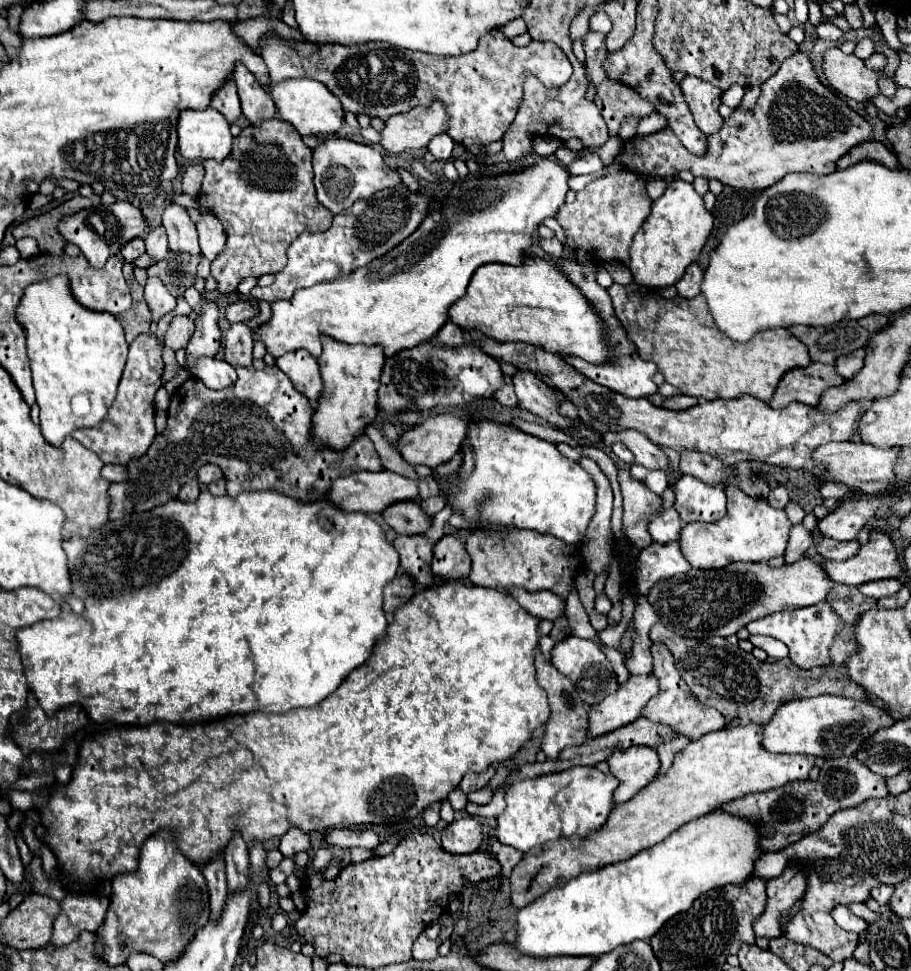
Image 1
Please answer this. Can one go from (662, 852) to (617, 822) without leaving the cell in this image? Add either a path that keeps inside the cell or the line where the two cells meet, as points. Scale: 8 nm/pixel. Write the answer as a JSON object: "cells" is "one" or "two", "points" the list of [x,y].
{"cells":"two","points":[[610,865],[629,860],[638,852],[650,848],[650,846],[654,846],[658,842],[662,842],[672,832],[675,832],[688,822]]}

